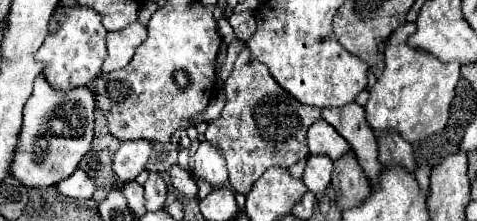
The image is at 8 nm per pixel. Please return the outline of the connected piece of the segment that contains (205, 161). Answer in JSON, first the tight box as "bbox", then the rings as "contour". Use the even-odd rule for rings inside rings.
{"bbox":[192,141,228,189],"contour":[[[202,141],[200,147],[198,147],[198,151],[194,153],[192,177],[210,183],[214,189],[224,187],[226,181],[228,181],[226,159],[208,141]]]}

